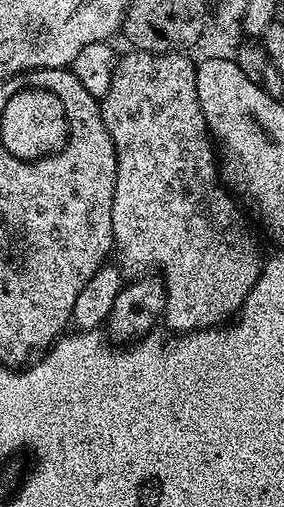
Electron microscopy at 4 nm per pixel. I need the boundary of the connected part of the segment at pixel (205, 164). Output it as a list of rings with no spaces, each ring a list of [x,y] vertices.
[[[130,50],[126,57],[119,59],[114,66],[112,74],[112,86],[108,86],[108,94],[101,97],[102,121],[108,130],[108,134],[114,143],[116,154],[116,186],[112,198],[112,230],[114,231],[114,243],[116,252],[122,255],[121,267],[130,274],[146,274],[153,270],[161,275],[163,284],[166,285],[166,310],[164,324],[170,327],[174,334],[184,332],[196,332],[199,328],[212,328],[223,322],[229,321],[242,307],[246,296],[252,290],[252,286],[258,280],[262,272],[264,256],[258,253],[258,244],[242,217],[243,209],[239,201],[228,191],[227,185],[220,179],[220,160],[216,155],[212,137],[206,130],[206,119],[200,110],[200,102],[196,94],[196,64],[189,60],[186,54],[178,52],[140,52]]]

